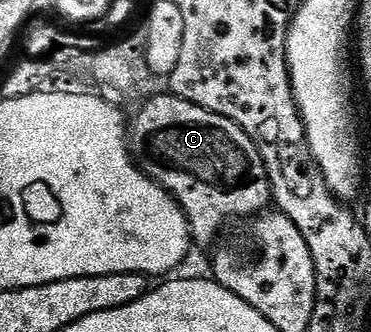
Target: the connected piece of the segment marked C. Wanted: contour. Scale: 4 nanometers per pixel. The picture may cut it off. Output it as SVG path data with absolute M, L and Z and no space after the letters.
M172 94L164 95L165 96L154 95L152 98L146 99L144 103L140 105L140 108L142 107L141 113L139 113L134 120L132 117L131 120L131 131L127 136L129 147L137 167L140 168L145 175L150 176L160 188L165 188L177 199L178 206L185 211L185 217L189 220L189 230L192 239L196 241L196 243L198 240L201 244L211 243L210 245L212 245L214 241L222 235L221 227L223 227L228 220L233 220L236 216L245 216L241 218L253 218L258 214L264 213L266 209L270 207L271 201L273 200L273 188L269 185L269 172L265 169L265 163L261 157L261 150L258 148L257 143L253 141L235 121L223 118L211 110L203 110L203 106L195 106L191 102L187 102L178 96Z

